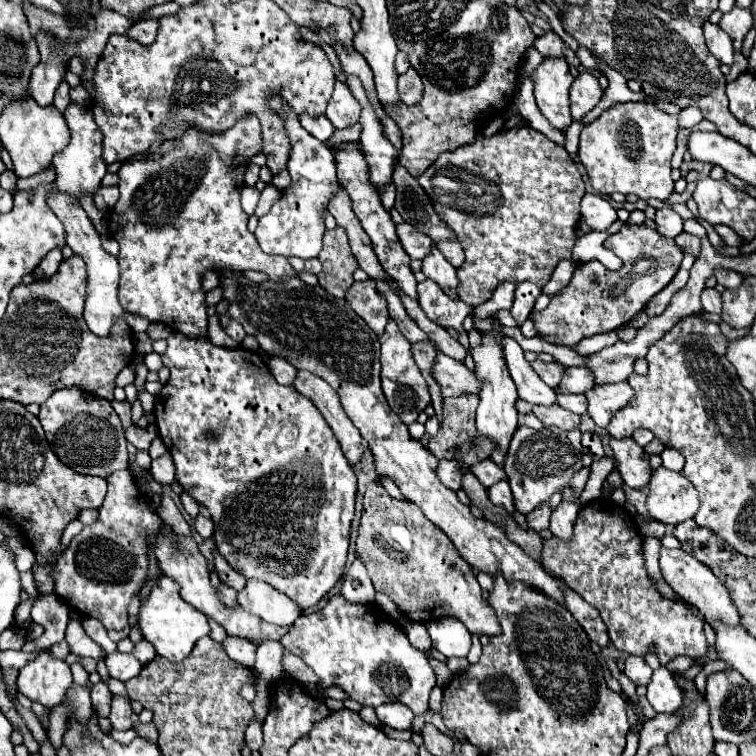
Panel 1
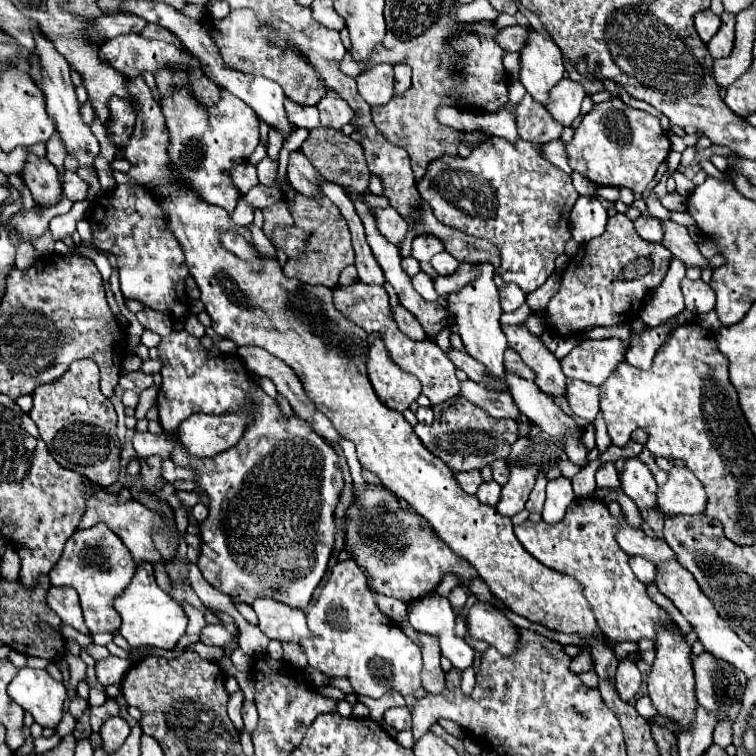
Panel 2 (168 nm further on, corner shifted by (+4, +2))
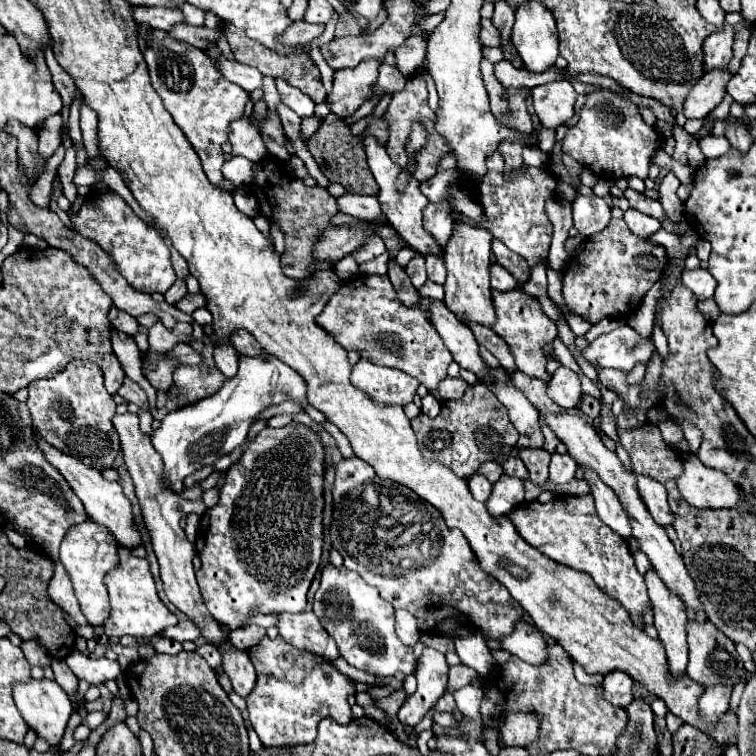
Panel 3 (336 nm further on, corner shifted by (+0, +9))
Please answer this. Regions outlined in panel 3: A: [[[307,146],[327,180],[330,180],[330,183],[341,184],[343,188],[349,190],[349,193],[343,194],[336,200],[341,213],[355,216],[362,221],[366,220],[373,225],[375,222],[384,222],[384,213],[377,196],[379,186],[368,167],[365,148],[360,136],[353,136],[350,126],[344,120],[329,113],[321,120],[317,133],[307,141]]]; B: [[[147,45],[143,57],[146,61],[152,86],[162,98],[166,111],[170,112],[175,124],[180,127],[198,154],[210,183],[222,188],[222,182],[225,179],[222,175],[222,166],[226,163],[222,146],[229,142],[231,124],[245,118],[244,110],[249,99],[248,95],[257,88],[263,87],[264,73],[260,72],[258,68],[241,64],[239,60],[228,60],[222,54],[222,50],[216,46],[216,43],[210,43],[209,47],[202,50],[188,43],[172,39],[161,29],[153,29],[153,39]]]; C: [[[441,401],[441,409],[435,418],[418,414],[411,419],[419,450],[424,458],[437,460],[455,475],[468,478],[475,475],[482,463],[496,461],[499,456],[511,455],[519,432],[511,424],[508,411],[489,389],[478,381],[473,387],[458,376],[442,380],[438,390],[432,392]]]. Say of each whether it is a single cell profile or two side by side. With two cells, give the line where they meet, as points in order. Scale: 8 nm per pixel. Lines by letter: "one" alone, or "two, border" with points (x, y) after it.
A: two, border (349, 193), (363, 194), (376, 195)
B: two, border (205, 50), (213, 65), (227, 79), (237, 83), (248, 94)
C: two, border (473, 387), (468, 389), (459, 398), (441, 401)

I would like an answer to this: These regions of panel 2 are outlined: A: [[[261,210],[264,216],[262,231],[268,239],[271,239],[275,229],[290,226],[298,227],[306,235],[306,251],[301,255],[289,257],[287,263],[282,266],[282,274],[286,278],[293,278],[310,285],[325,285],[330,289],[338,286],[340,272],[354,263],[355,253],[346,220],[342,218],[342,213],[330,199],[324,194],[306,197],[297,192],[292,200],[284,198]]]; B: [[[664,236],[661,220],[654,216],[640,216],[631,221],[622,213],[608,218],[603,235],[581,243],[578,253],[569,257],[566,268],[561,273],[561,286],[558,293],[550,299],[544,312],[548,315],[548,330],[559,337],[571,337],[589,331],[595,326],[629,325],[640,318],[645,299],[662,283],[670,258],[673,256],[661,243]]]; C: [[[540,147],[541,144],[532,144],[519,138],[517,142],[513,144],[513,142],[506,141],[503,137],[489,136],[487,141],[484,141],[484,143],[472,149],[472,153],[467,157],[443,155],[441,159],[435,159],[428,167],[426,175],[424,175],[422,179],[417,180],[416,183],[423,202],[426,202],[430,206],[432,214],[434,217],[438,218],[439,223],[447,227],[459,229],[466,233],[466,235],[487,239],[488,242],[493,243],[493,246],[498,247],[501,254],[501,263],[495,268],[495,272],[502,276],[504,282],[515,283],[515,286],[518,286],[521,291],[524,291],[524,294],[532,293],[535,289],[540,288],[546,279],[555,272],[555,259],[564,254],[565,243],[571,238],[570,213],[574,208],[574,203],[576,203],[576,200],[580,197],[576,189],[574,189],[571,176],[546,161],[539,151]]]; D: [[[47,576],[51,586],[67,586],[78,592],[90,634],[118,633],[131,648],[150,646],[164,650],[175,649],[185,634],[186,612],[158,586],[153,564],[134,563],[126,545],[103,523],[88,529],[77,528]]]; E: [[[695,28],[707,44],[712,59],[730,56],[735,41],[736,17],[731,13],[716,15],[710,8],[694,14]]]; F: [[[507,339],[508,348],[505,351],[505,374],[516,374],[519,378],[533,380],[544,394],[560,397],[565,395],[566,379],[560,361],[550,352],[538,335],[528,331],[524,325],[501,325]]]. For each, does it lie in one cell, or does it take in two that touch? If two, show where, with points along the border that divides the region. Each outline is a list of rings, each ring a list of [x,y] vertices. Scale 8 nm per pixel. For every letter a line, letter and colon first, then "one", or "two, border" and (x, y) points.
A: two, border (283, 199), (287, 202), (287, 209), (294, 225)
B: two, border (633, 221), (633, 229), (641, 238), (651, 242), (660, 242)
C: one
D: two, border (137, 564), (127, 585), (112, 601), (112, 606), (120, 619), (116, 632)
E: two, border (719, 16), (719, 26), (709, 38), (707, 44)
F: two, border (508, 347), (529, 368), (533, 379)

